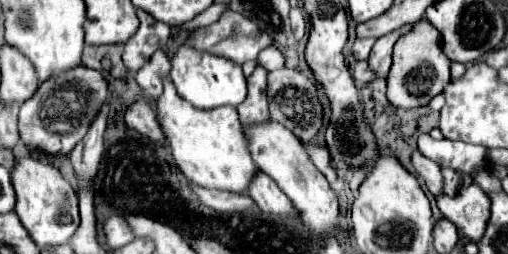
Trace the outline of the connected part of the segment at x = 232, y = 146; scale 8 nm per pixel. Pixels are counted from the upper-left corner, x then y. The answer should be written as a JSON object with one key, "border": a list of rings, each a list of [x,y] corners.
{"border":[[[166,78],[164,92],[156,102],[156,114],[158,122],[162,124],[162,132],[166,132],[166,140],[178,168],[192,184],[248,194],[248,184],[258,172],[258,166],[252,162],[248,142],[242,134],[242,124],[234,106],[218,106],[212,110],[194,108],[192,104],[186,104],[178,92],[174,92],[172,80]]]}

